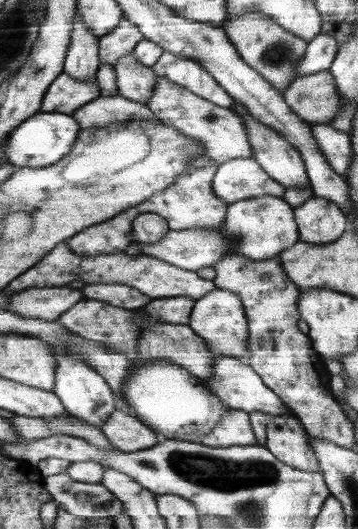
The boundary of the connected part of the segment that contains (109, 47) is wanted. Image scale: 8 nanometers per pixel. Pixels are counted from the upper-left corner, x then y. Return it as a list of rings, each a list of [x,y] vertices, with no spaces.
[[[125,17],[118,27],[109,34],[99,38],[100,61],[102,64],[114,65],[123,55],[128,55],[142,41],[143,33]]]

